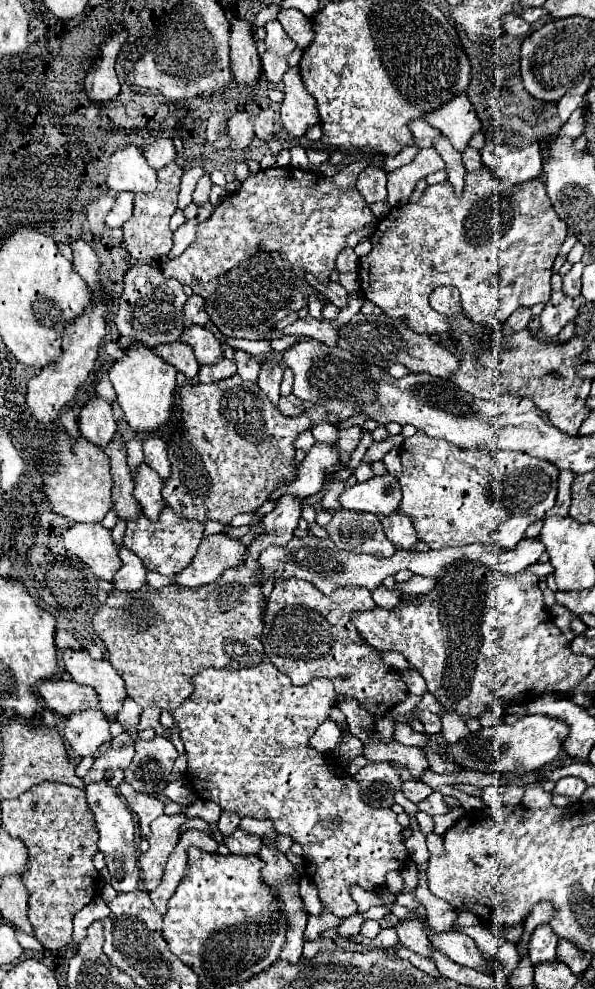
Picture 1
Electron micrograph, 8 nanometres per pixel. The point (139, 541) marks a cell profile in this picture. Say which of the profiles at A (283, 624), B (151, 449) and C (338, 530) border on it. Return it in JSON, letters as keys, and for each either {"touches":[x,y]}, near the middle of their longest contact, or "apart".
{"A":"apart","B":"apart","C":"apart"}

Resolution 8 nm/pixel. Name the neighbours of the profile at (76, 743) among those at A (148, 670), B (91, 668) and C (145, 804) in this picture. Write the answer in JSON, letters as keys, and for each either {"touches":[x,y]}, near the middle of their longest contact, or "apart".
{"A":"apart","B":{"touches":[103,713]},"C":"apart"}

